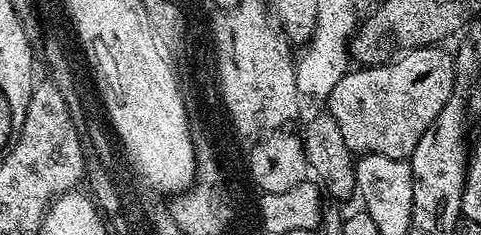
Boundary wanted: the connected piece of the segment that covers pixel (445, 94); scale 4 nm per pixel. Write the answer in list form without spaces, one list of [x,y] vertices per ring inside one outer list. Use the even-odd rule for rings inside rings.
[[[439,45],[417,46],[409,49],[399,58],[393,57],[378,66],[360,66],[349,69],[348,73],[338,80],[334,86],[334,92],[330,92],[326,99],[326,110],[338,120],[338,128],[342,131],[342,137],[346,144],[357,155],[381,154],[391,158],[411,159],[418,140],[422,140],[422,132],[430,128],[442,108],[454,96],[452,90],[458,86],[456,76],[456,64],[451,53],[439,50]]]

